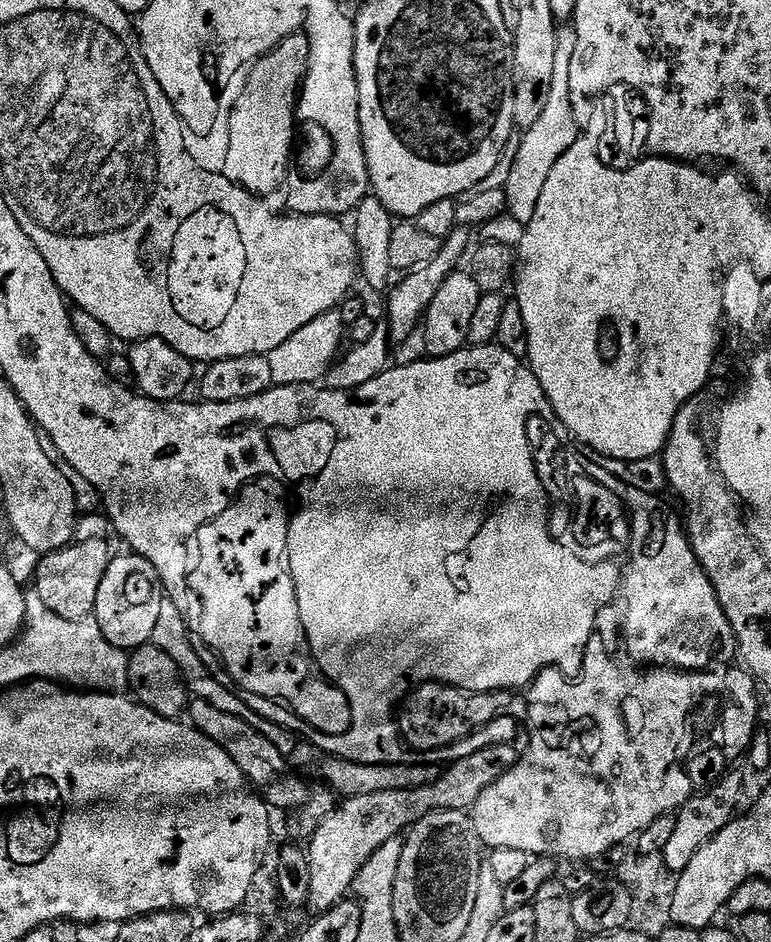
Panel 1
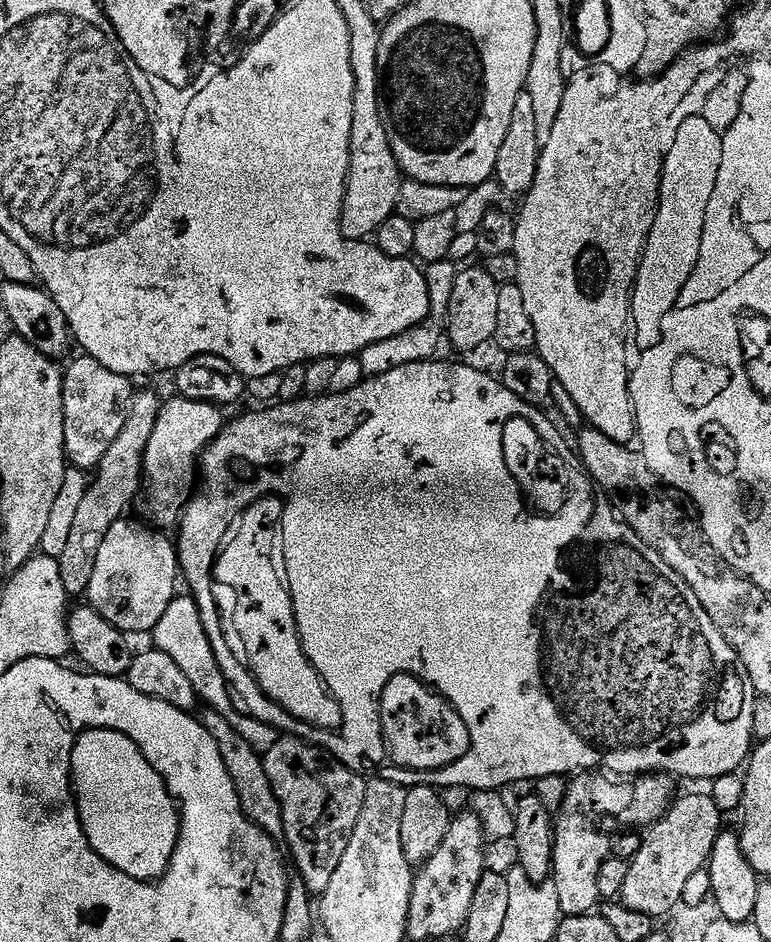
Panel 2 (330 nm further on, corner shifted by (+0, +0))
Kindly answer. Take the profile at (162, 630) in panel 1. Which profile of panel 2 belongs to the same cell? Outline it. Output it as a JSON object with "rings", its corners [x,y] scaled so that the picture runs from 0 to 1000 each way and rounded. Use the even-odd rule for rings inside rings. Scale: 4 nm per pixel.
{"rings":[[[244,631],[230,632],[220,643],[215,643],[210,656],[205,656],[205,665],[197,667],[195,678],[206,692],[217,694],[236,710],[236,715],[241,715],[241,720],[246,720],[246,728],[252,728],[256,740],[268,751],[288,758],[288,762],[293,762],[293,766],[307,768],[309,757],[304,744],[300,743],[301,734],[296,729],[293,720],[289,719],[292,706],[285,703],[287,697],[272,682],[253,634]]]}

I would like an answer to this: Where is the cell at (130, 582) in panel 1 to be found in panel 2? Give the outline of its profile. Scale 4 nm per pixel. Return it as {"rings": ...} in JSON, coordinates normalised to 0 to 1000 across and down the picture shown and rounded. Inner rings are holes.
{"rings":[[[162,550],[148,554],[143,567],[137,567],[137,575],[127,584],[127,597],[122,601],[122,614],[117,614],[117,622],[112,630],[112,637],[123,645],[137,660],[143,660],[162,673],[171,671],[196,672],[200,665],[205,665],[205,656],[210,656],[215,643],[220,643],[231,632],[228,625],[228,611],[231,616],[231,582],[208,565],[180,556],[176,552]]]}

